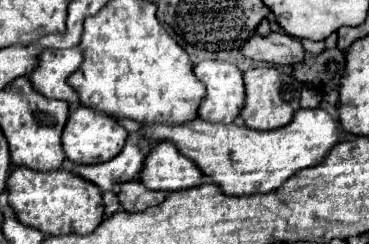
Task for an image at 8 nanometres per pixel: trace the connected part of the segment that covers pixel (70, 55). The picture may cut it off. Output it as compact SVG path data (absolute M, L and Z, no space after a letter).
M82 48L68 50L44 50L40 56L40 66L30 74L34 88L48 96L60 98L68 104L80 104L80 98L74 88L68 86L68 76L78 70L82 64Z

